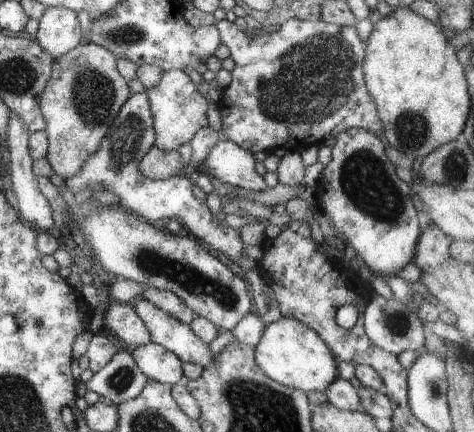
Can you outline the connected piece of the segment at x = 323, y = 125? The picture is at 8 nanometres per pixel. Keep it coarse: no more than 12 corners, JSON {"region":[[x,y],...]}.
{"region":[[285,20],[235,62],[222,139],[300,152],[384,125],[356,27]]}

